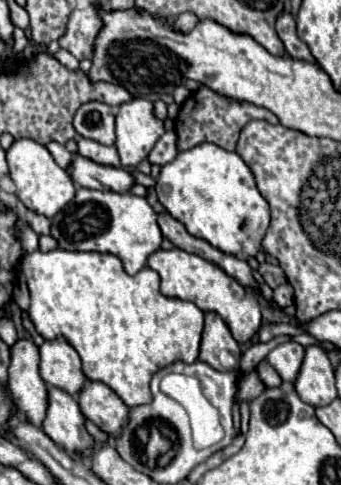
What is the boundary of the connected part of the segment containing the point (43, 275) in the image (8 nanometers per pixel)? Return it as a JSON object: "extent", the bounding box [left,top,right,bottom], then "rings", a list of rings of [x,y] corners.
{"extent":[18,249,204,407],"rings":[[[54,249],[50,253],[34,251],[30,255],[24,255],[18,263],[18,275],[24,275],[30,289],[28,317],[34,323],[36,331],[44,339],[62,335],[62,339],[66,339],[66,343],[78,351],[84,375],[88,379],[106,383],[128,407],[152,401],[148,385],[158,369],[174,361],[194,363],[198,359],[204,313],[190,301],[170,299],[162,295],[160,277],[150,267],[144,267],[132,277],[124,271],[116,255]]]}

